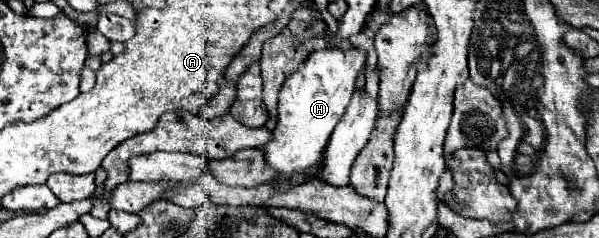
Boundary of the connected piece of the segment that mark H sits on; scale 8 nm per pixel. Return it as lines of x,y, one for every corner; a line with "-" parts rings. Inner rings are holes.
360,48
318,50
312,52
304,66
282,84
278,100
278,122
272,132
272,140
262,148
266,164
278,174
268,182
268,186
286,192
298,184
306,184
306,180
312,178
312,168
320,162
334,126
340,122
350,104
354,82
364,62
366,52

